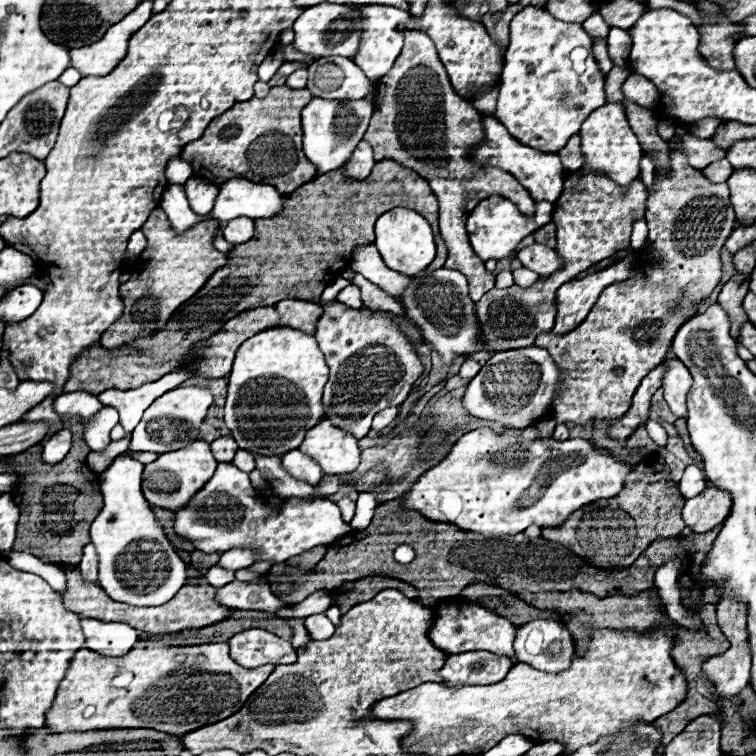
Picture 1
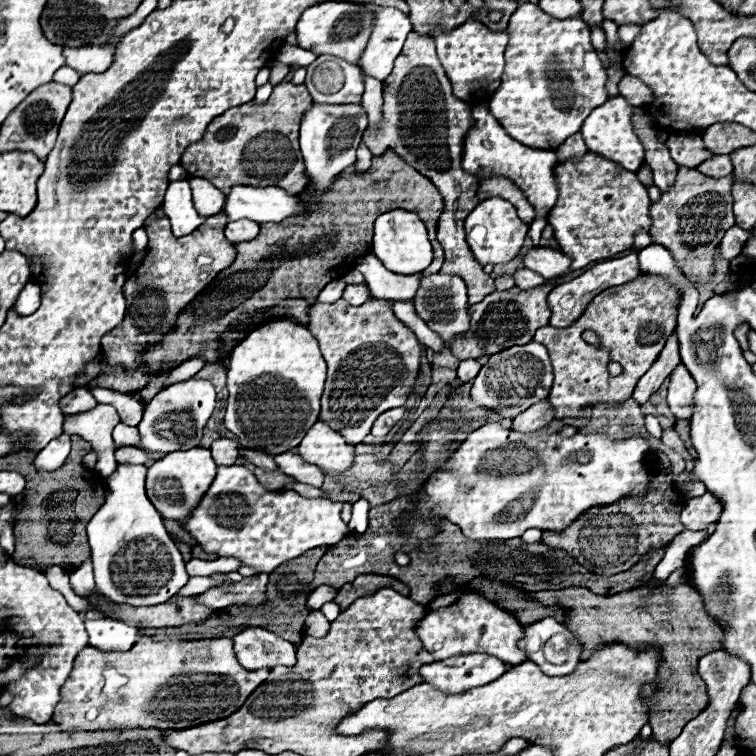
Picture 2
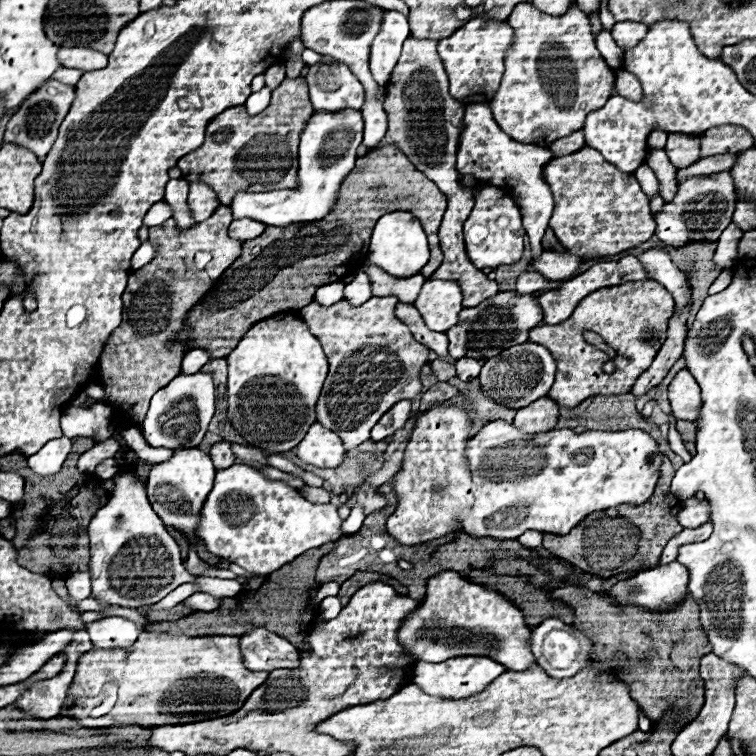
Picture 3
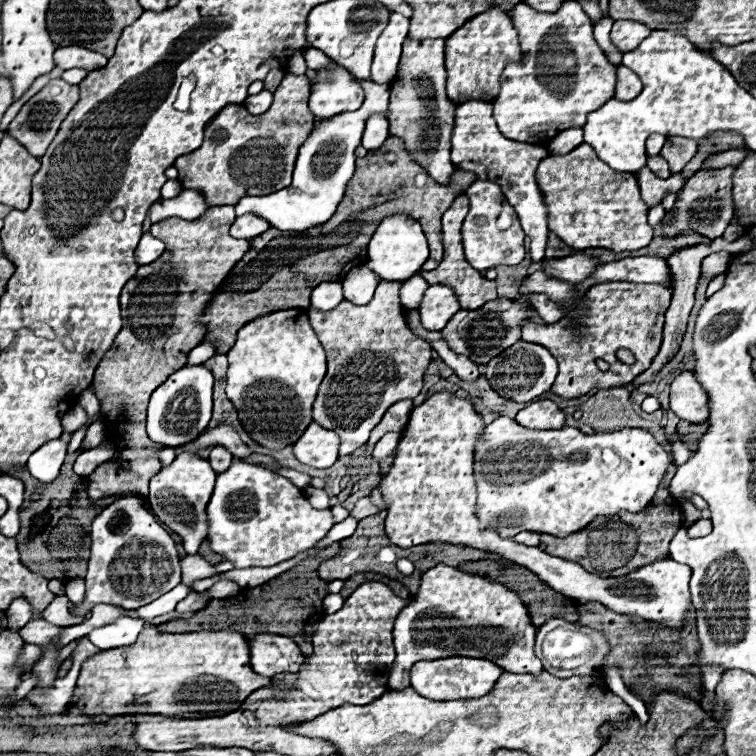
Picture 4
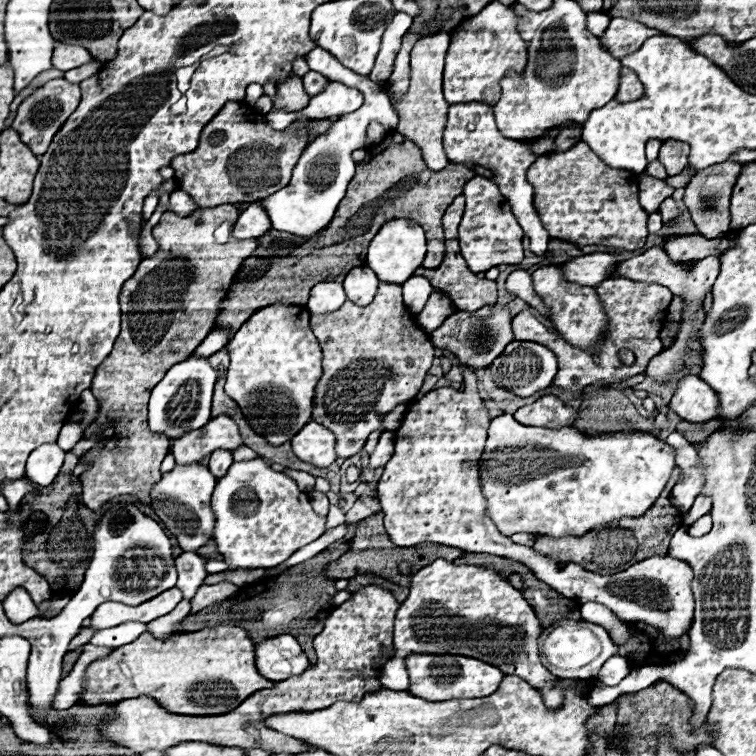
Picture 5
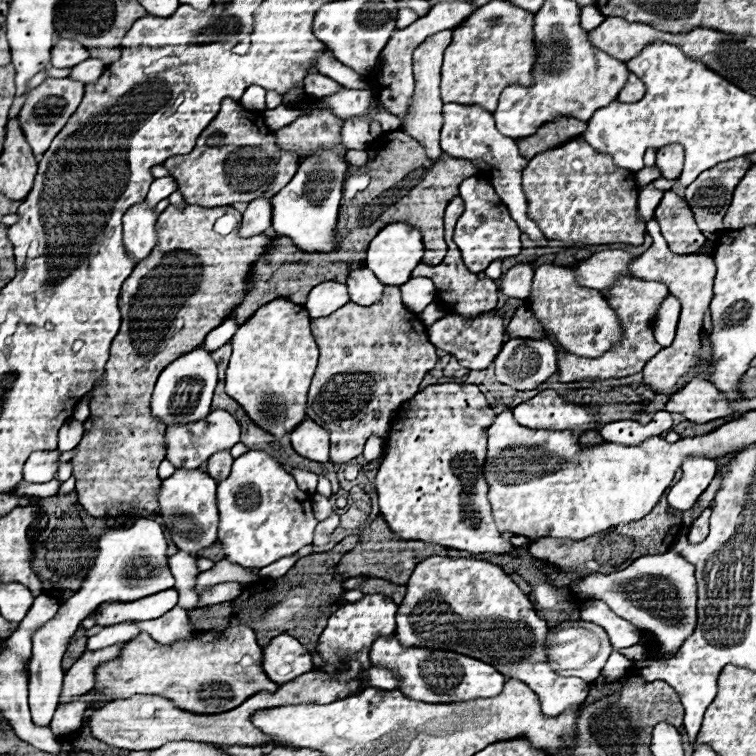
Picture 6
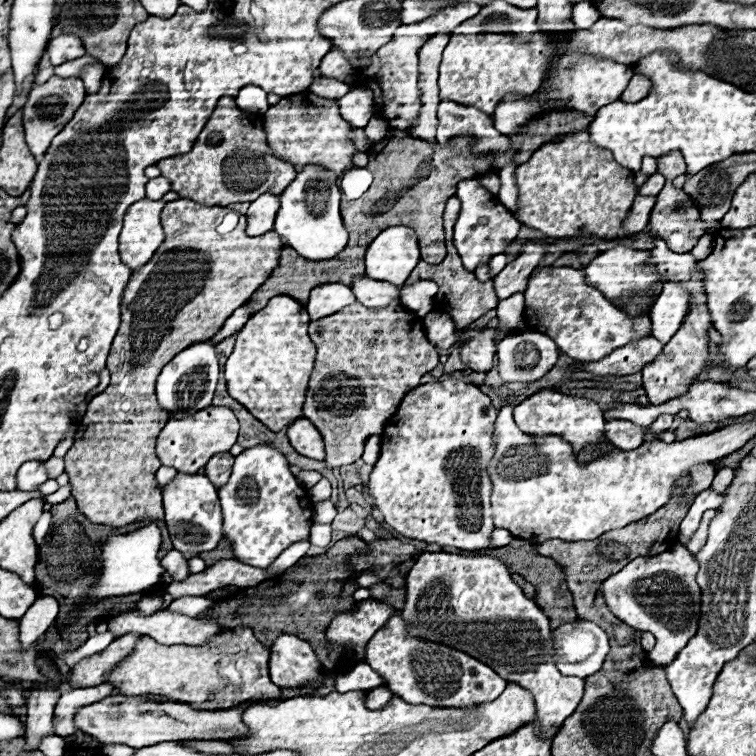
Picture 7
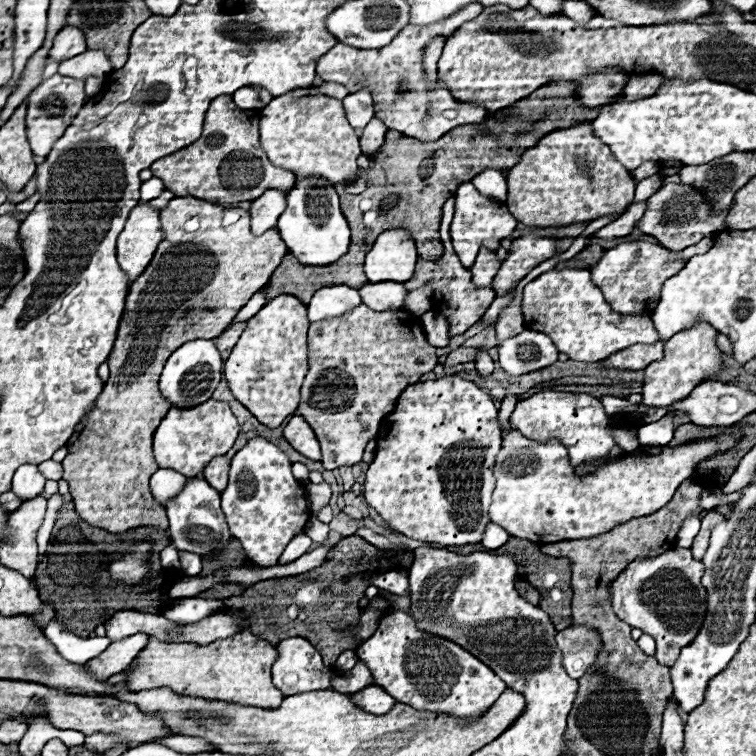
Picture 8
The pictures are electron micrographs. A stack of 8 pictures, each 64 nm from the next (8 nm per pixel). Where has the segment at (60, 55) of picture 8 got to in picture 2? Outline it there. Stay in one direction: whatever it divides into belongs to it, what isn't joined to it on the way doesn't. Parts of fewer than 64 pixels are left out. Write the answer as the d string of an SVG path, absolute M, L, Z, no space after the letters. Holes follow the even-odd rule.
M116 42L98 48L98 46L82 46L82 48L64 48L62 56L66 60L66 66L78 70L80 74L88 72L104 72L108 64L112 62L112 52L116 50Z

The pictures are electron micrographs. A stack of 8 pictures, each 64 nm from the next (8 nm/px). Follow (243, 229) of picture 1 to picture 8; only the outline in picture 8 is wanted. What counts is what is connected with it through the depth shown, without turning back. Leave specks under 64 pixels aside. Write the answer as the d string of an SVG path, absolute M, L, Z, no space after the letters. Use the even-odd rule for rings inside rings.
M268 190L250 206L252 216L252 232L264 234L268 228L276 226L276 220L286 210L286 192Z

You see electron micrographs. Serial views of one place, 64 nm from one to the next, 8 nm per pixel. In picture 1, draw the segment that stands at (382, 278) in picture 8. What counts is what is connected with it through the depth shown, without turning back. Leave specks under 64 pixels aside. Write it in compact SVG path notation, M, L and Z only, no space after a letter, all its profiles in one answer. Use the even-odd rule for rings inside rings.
M392 208L384 212L376 220L376 240L374 240L384 264L400 274L414 276L422 272L424 268L430 266L430 262L436 256L436 244L434 244L434 234L432 228L426 224L426 220L408 208Z

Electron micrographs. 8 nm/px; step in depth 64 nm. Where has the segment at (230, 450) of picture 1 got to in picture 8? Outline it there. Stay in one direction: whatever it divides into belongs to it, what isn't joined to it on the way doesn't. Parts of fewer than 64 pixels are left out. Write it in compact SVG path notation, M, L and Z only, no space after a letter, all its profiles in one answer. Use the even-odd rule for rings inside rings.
M218 456L216 460L212 460L212 464L208 464L208 468L204 468L204 472L202 472L204 480L212 488L222 492L228 482L228 468L230 468L230 460L226 456Z

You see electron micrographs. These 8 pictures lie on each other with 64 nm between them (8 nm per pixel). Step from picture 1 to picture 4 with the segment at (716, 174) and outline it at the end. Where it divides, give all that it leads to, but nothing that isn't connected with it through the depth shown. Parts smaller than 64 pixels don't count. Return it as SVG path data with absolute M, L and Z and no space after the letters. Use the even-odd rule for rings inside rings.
M736 148L736 150L726 150L720 156L714 156L712 160L708 160L708 164L702 164L702 168L722 168L722 166L738 166L746 156L750 154L750 150L746 148ZM642 168L642 170L636 174L636 178L638 178L638 182L640 182L642 200L648 204L648 208L660 204L666 194L676 194L676 192L682 190L682 178L680 178L680 174L670 176L670 178L666 178L666 180L660 180L660 178L656 178L648 168Z

